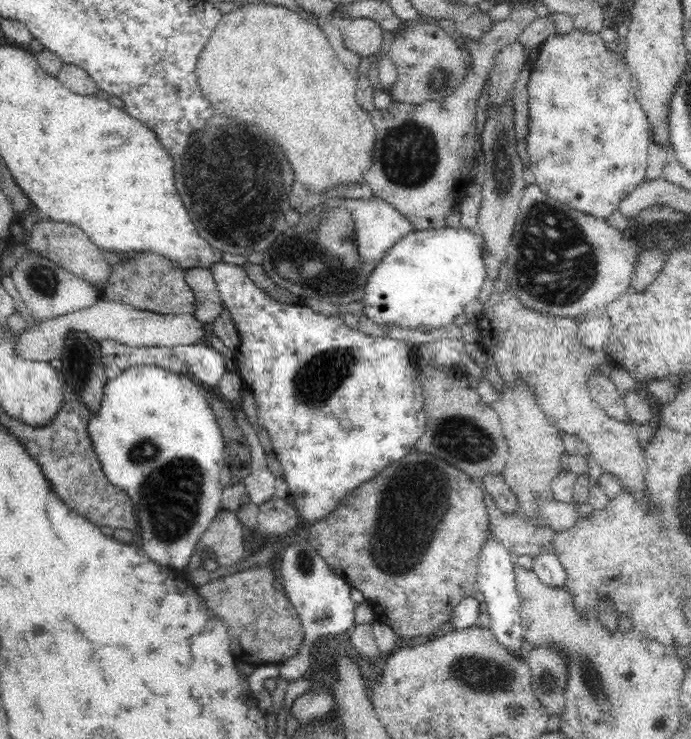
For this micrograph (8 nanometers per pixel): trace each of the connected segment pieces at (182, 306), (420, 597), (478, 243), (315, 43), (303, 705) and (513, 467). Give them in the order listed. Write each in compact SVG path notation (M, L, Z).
M140 252L129 254L135 257L133 261L119 261L112 259L112 274L110 281L100 293L100 300L108 302L121 302L137 310L149 311L160 315L191 314L194 310L194 299L190 289L184 283L182 268L172 266L171 262L159 254Z
M408 454L400 462L392 462L384 472L380 472L376 478L363 482L347 494L334 510L326 516L320 518L309 526L309 542L324 558L332 571L341 576L354 590L362 594L365 603L372 608L375 614L375 622L384 623L392 629L401 645L405 645L410 640L418 638L430 638L434 636L442 624L450 622L452 612L464 598L474 594L477 586L477 576L479 571L478 555L485 538L488 536L488 513L483 503L482 487L476 482L472 482L461 470L446 464L441 458L431 454Z
M444 228L444 230L413 231L396 241L369 272L362 298L362 316L381 329L404 331L440 330L454 323L464 308L482 291L486 278L479 248L484 245L480 232Z
M271 4L240 5L236 11L222 16L218 28L198 58L196 75L204 96L216 112L239 122L257 120L259 126L264 126L265 133L280 142L278 146L290 162L293 178L308 188L309 193L322 195L335 186L354 186L364 181L364 174L372 166L376 142L372 115L356 100L356 77L344 67L330 47L320 30L319 20Z
M322 689L310 690L292 701L289 714L299 723L327 717L332 710L332 696Z
M519 380L516 386L505 386L502 393L498 393L498 400L491 406L499 417L509 450L509 459L502 474L504 482L514 493L517 508L523 514L525 522L546 530L551 524L540 511L538 502L552 502L555 498L551 482L565 469L563 433L551 426L532 391Z

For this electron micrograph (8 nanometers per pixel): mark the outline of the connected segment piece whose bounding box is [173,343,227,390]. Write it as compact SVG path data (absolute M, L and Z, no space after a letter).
M202 343L178 346L173 350L173 355L184 363L191 378L215 390L222 376L227 372L220 355L213 348Z

